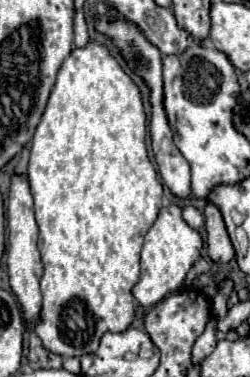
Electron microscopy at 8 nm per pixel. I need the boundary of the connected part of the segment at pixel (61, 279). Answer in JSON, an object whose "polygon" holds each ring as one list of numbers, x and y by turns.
{"polygon":[[88,42,82,48,74,48,72,54,64,60,56,84,50,92,48,106,42,114,42,120,34,132,32,138,32,148,30,148,30,164,28,164,28,182,30,182,30,192,34,198,34,214,36,222,40,228,40,238,38,238,38,248,42,254,44,262,44,276,40,280,42,288,42,318,36,326,36,334,42,338,44,348,60,354,64,358,76,356,80,358,82,354,92,354,98,348,98,342,104,332,118,332,126,330,132,320,134,320,134,296,132,296,132,286,140,278,140,250,144,242,144,234,150,230,154,220,158,218,160,206,162,206,162,184,156,176,156,170,148,158,148,148,146,148,146,112,142,104,142,96,134,80,122,70,118,60,108,52,106,46,98,42]]}

